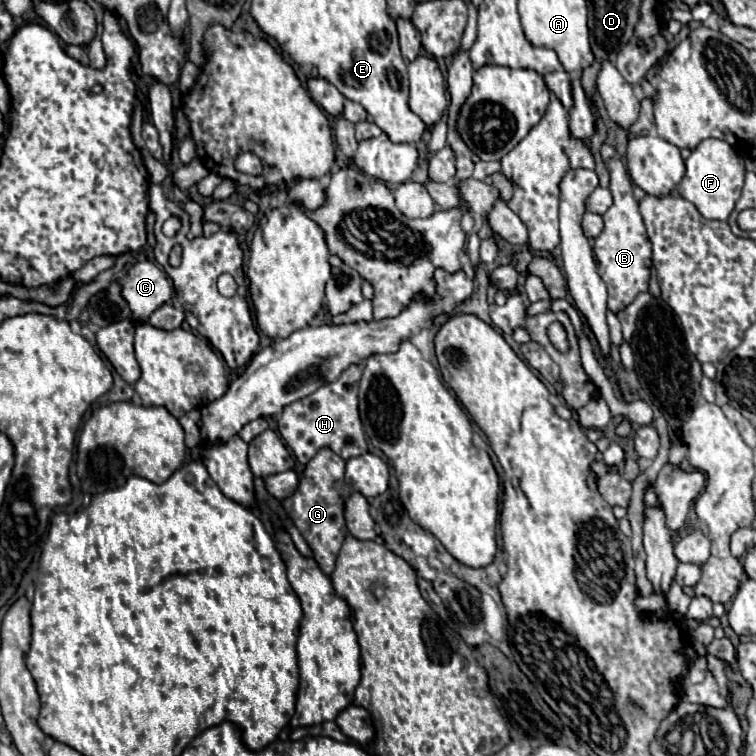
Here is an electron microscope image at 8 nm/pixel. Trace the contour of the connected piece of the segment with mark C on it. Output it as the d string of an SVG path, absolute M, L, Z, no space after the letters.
M141 260L129 268L121 294L131 308L133 322L143 324L159 306L171 300L173 288L157 264Z

